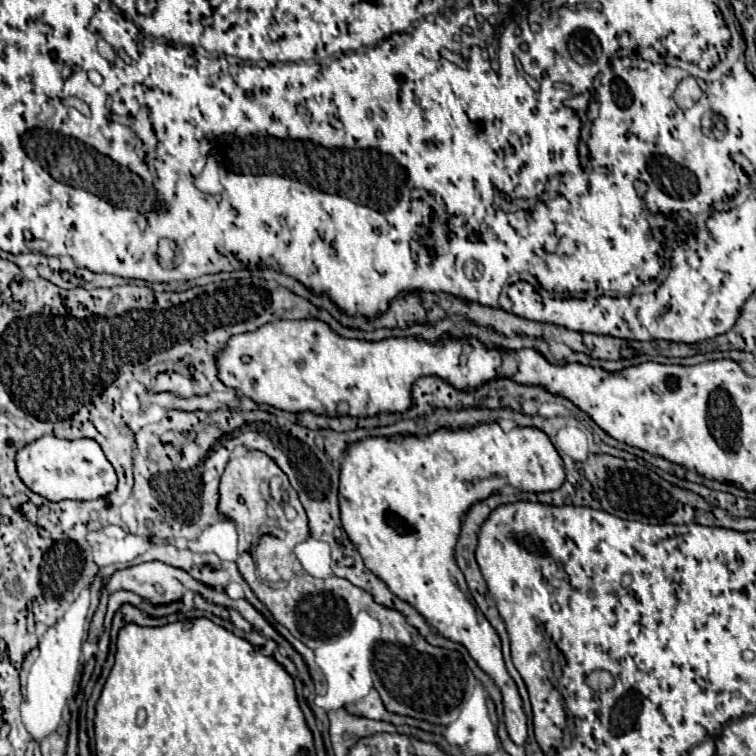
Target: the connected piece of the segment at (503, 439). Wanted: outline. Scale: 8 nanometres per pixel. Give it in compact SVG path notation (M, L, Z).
M498 423L458 431L438 429L424 439L408 435L400 443L386 437L370 437L352 445L346 451L340 467L340 519L348 539L356 545L360 557L364 559L364 565L378 575L378 579L382 579L398 599L410 603L430 623L430 627L434 627L434 631L464 645L476 665L494 679L504 701L506 731L516 745L524 745L528 731L522 699L518 695L516 683L504 667L498 633L486 621L486 617L482 621L482 613L478 613L476 603L470 599L470 589L466 587L464 575L454 563L454 543L458 541L462 515L466 515L466 507L470 507L470 503L488 499L506 483L520 491L542 493L562 487L564 479L566 475L562 457L546 433L534 427L514 427L510 433L504 433Z

